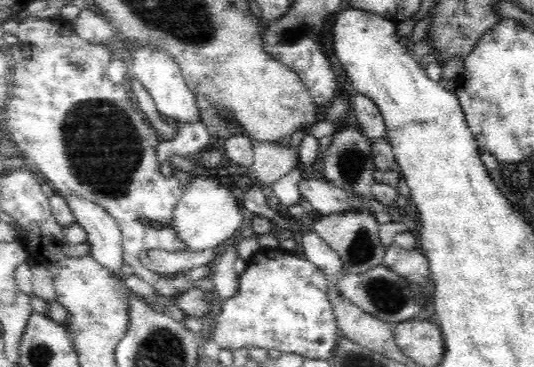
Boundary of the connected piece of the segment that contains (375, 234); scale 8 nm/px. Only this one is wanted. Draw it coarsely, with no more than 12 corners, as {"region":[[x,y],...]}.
{"region":[[369,208],[312,222],[341,257],[342,275],[385,264],[381,223]]}

